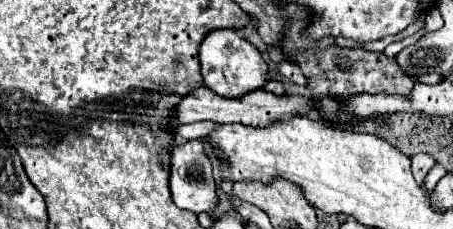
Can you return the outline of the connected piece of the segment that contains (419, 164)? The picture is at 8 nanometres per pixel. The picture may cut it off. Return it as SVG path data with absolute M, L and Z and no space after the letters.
M413 155L411 157L411 161L413 161L413 177L415 177L415 181L419 183L419 185L423 185L423 181L425 181L425 175L429 173L429 169L435 165L435 159L431 157L431 155Z

